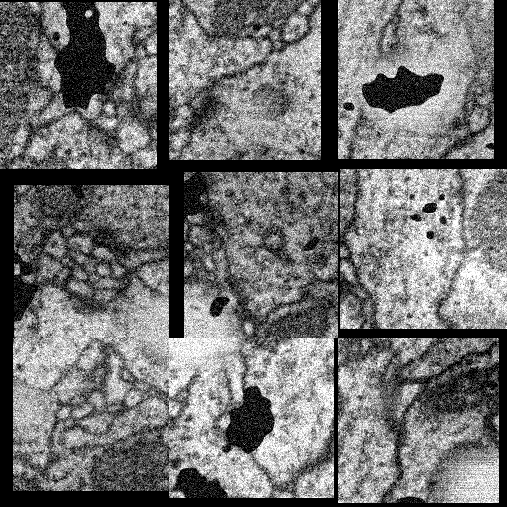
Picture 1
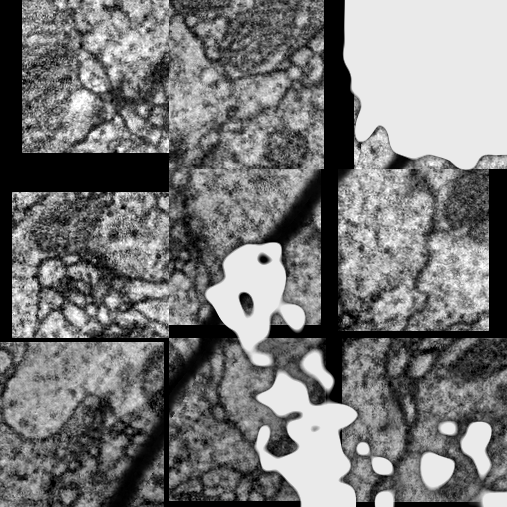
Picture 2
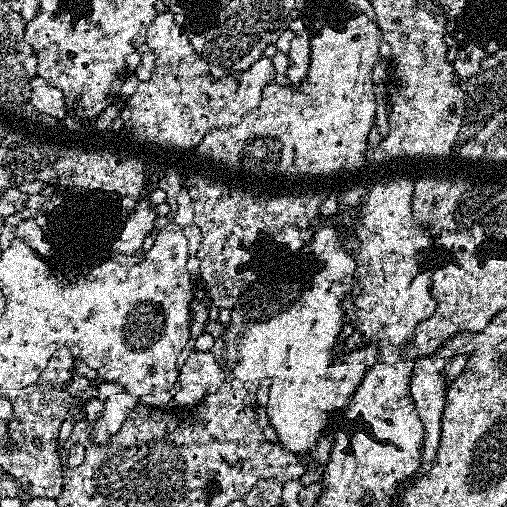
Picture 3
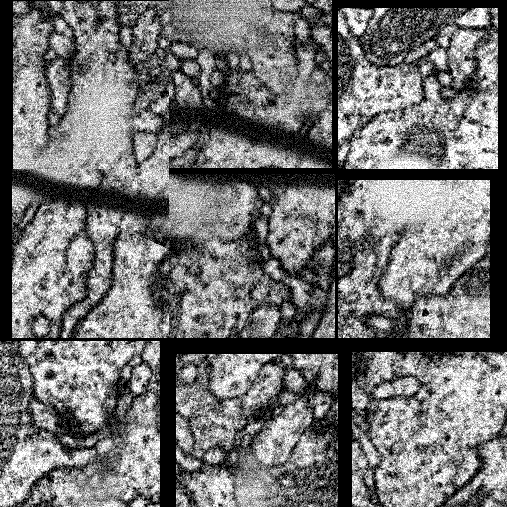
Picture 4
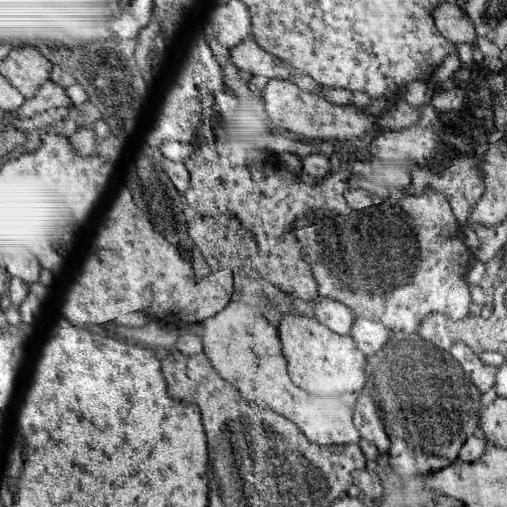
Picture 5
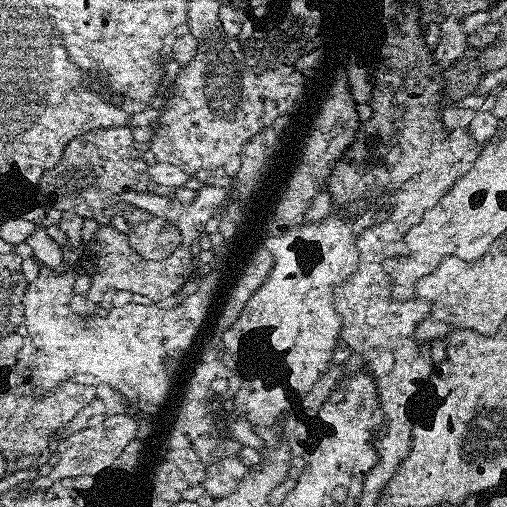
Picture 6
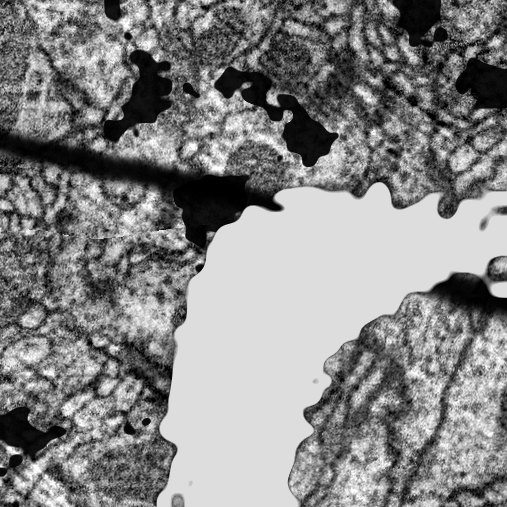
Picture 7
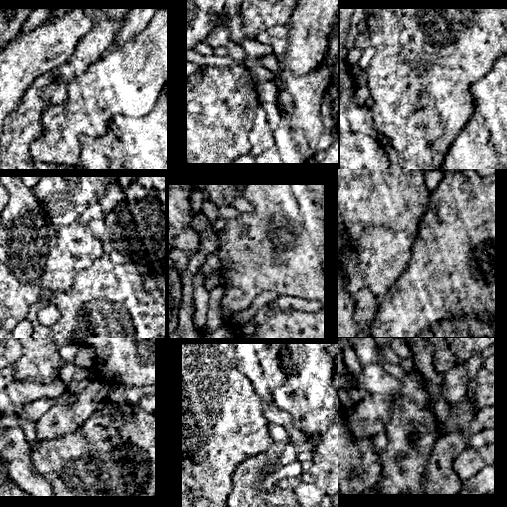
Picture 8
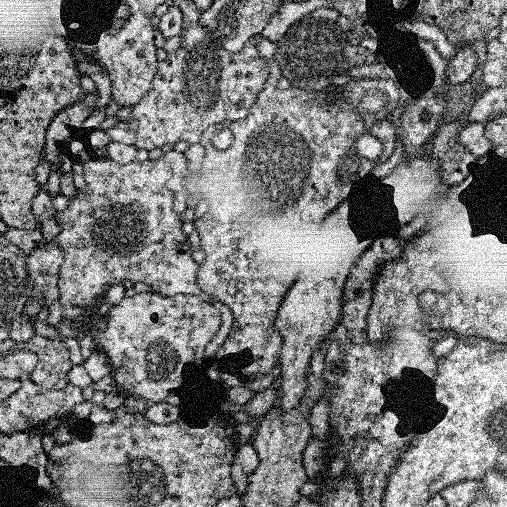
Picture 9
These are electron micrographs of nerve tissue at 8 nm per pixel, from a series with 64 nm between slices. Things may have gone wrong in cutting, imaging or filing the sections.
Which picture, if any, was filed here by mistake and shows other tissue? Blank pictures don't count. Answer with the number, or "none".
5

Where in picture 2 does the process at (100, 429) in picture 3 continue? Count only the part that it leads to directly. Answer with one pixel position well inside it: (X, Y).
(113, 446)

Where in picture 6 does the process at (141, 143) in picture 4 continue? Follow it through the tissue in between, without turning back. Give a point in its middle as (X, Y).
(483, 125)

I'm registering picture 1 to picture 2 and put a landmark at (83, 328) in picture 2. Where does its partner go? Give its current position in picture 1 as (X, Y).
(76, 293)

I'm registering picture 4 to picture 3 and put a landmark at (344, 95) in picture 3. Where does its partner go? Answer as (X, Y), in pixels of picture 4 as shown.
(23, 75)

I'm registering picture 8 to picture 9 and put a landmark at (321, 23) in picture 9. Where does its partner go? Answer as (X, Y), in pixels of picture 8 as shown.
(147, 199)

